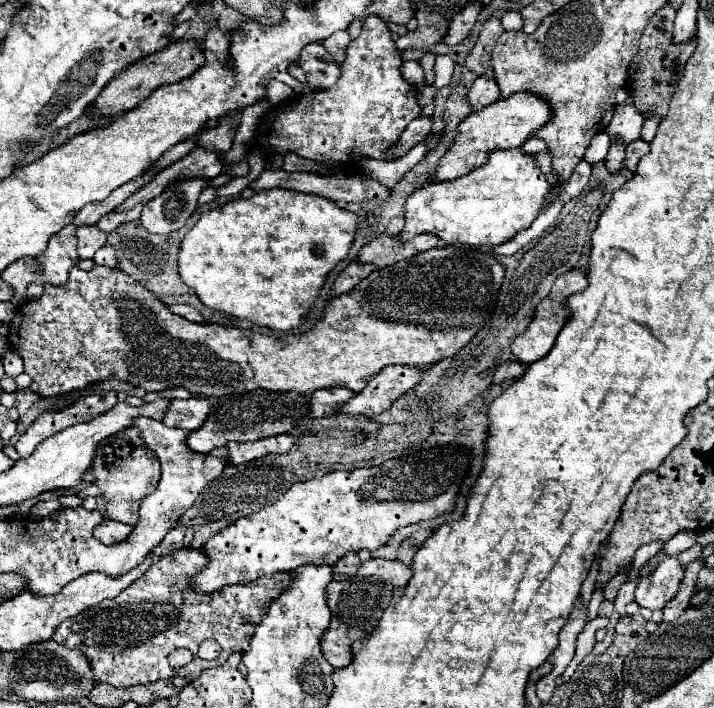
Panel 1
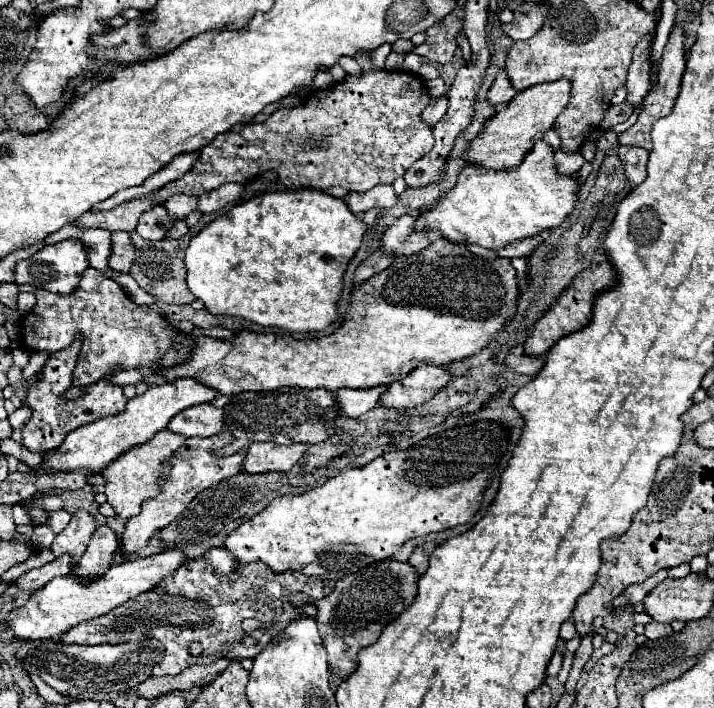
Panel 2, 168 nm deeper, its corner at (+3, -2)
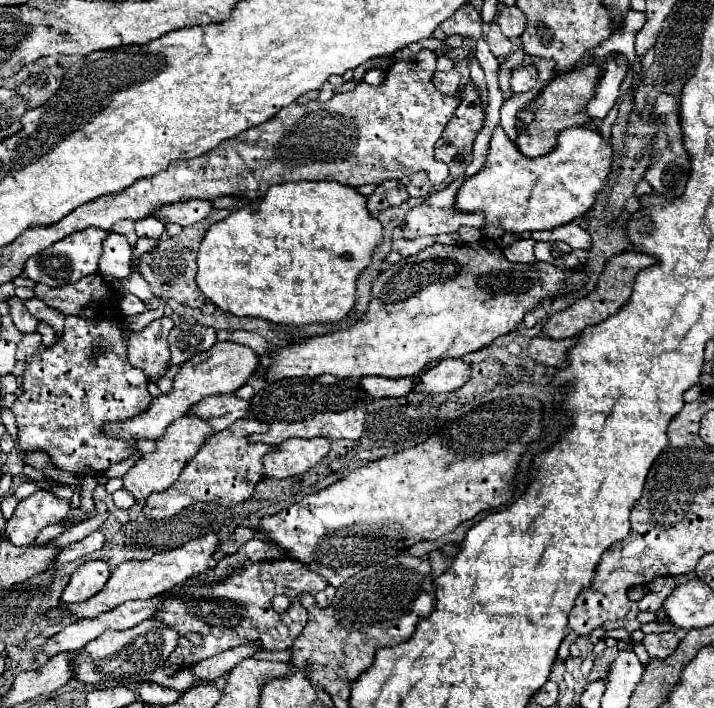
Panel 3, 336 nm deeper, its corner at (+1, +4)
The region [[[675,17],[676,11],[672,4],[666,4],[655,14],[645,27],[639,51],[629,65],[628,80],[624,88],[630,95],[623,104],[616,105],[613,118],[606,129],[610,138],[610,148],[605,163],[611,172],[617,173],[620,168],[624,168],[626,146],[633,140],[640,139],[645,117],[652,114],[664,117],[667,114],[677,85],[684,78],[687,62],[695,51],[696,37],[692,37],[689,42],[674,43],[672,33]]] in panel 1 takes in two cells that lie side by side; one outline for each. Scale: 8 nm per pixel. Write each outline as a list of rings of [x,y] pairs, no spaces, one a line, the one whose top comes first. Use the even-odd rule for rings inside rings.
[[[666,4],[655,14],[645,27],[640,39],[639,51],[629,65],[628,80],[624,88],[632,96],[635,106],[644,117],[652,114],[664,117],[667,114],[677,85],[684,78],[687,62],[695,51],[695,36],[689,42],[674,43],[672,33],[675,17],[676,11],[672,4]]]
[[[628,96],[623,104],[616,105],[613,118],[606,132],[610,138],[610,148],[606,157],[607,169],[617,173],[624,168],[625,149],[633,140],[640,139],[645,117],[637,109],[632,96]]]

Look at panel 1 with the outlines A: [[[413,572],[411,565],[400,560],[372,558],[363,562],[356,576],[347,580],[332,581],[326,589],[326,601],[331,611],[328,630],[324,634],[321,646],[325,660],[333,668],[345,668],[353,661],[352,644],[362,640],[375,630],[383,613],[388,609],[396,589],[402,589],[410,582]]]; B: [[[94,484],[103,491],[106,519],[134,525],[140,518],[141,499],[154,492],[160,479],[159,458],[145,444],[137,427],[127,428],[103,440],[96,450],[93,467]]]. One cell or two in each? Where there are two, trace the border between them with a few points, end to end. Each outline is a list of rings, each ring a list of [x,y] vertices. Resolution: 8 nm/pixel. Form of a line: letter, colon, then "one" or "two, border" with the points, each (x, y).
A: one
B: one

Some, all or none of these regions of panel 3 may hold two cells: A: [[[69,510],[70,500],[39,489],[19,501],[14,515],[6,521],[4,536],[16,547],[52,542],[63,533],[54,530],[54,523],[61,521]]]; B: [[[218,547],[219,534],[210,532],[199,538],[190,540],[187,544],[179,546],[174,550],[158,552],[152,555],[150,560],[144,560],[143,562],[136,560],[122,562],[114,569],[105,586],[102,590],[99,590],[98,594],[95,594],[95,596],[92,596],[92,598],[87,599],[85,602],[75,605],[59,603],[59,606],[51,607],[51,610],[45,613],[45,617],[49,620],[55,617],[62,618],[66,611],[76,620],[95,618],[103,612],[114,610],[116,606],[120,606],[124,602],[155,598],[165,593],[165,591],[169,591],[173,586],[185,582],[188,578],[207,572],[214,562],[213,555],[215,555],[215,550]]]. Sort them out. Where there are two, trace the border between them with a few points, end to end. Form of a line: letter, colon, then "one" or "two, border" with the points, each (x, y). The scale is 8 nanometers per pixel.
A: two, border (53, 524), (46, 525), (37, 534), (33, 541), (34, 544)
B: one

